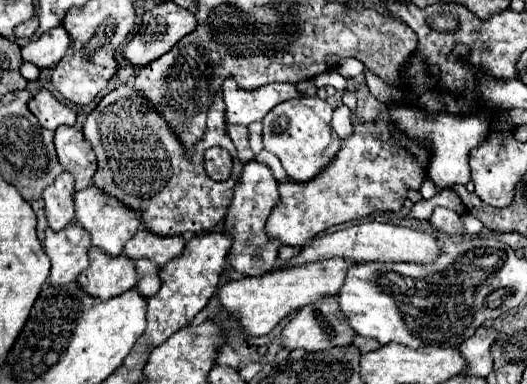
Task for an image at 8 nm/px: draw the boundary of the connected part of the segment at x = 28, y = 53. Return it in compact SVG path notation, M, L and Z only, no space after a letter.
M56 26L42 34L36 42L30 42L22 48L22 58L26 62L36 64L38 68L52 68L66 54L70 46L70 34L66 34L64 26Z

